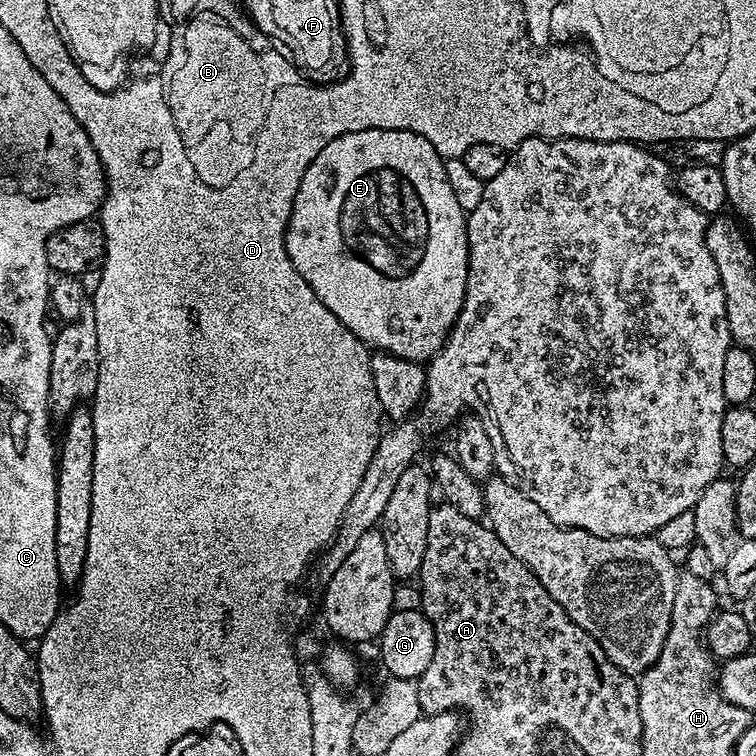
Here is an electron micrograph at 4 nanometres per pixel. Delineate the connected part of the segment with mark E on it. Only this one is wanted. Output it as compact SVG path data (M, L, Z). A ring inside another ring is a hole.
M367 128L357 132L347 132L334 142L330 142L310 162L302 182L298 186L298 194L292 203L292 213L288 219L288 228L284 231L284 245L286 254L290 254L290 262L294 262L294 270L306 278L310 290L318 294L322 306L342 322L351 332L367 344L369 349L377 352L388 352L392 356L427 362L435 356L436 352L446 342L449 330L454 326L458 314L464 305L464 291L468 277L468 222L462 206L458 206L454 198L454 190L450 190L450 181L446 178L444 160L422 138L406 130L393 128Z

